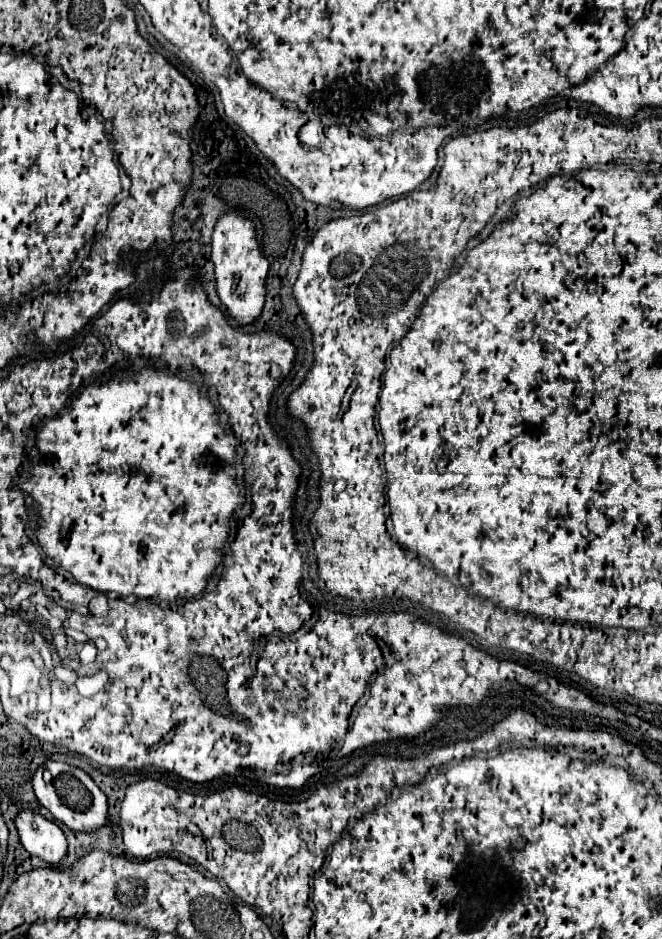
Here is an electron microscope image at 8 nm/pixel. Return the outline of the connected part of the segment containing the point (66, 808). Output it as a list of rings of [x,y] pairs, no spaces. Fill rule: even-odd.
[[[49,762],[43,768],[39,768],[33,776],[33,790],[41,806],[45,806],[61,824],[75,832],[97,832],[103,826],[107,826],[107,796],[101,792],[101,788],[87,772],[71,768],[63,762]],[[43,768],[47,768],[53,774],[53,784],[45,784]]]

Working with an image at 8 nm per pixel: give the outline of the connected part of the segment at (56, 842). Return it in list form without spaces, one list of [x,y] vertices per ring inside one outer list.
[[[23,810],[19,812],[15,826],[19,830],[19,842],[29,854],[45,860],[51,866],[59,866],[61,860],[67,858],[67,840],[55,822],[37,812]]]

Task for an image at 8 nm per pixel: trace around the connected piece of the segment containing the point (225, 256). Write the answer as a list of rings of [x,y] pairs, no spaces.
[[[229,212],[219,218],[215,232],[213,232],[213,252],[211,260],[215,264],[215,282],[217,282],[217,296],[227,308],[229,316],[241,324],[249,326],[253,324],[265,304],[265,278],[269,270],[269,262],[263,256],[257,238],[255,238],[255,226],[247,222],[237,212]]]

